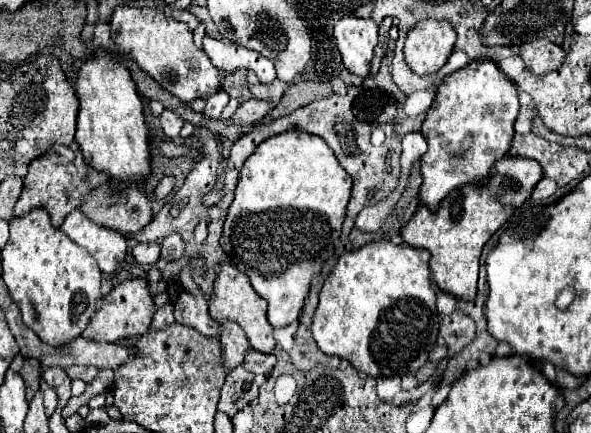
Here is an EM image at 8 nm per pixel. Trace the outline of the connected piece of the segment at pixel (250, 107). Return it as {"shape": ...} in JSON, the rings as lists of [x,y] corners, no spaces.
{"shape":[[[251,98],[251,100],[243,102],[243,104],[239,104],[239,108],[235,110],[235,114],[231,116],[231,122],[235,126],[249,126],[249,124],[255,124],[261,118],[265,118],[271,110],[273,110],[271,102]]]}

